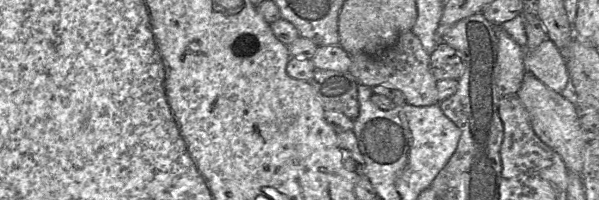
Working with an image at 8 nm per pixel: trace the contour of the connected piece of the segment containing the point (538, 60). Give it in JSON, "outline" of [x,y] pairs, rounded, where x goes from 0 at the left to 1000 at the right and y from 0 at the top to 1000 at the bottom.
{"outline":[[[917,195],[898,235],[876,250],[875,330],[920,450],[947,470],[952,445],[952,385],[945,310],[930,230]]]}

